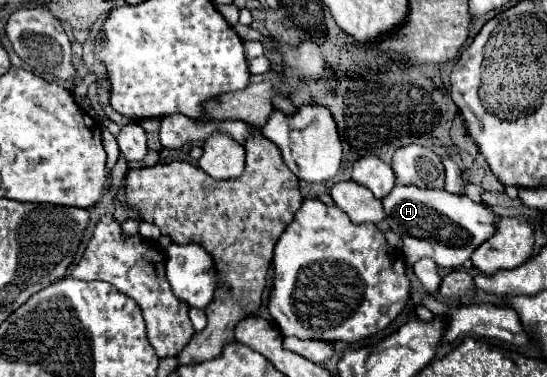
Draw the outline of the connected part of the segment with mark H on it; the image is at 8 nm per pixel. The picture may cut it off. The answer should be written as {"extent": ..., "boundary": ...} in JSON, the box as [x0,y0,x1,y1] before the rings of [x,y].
{"extent":[382,184,498,268],"boundary":[[[396,184],[392,192],[382,200],[386,210],[386,222],[392,232],[404,240],[404,258],[410,264],[416,264],[420,258],[432,258],[438,266],[458,268],[462,266],[472,252],[484,244],[496,232],[498,216],[488,204],[472,202],[468,196],[456,196],[446,190],[430,190],[416,186]]]}

